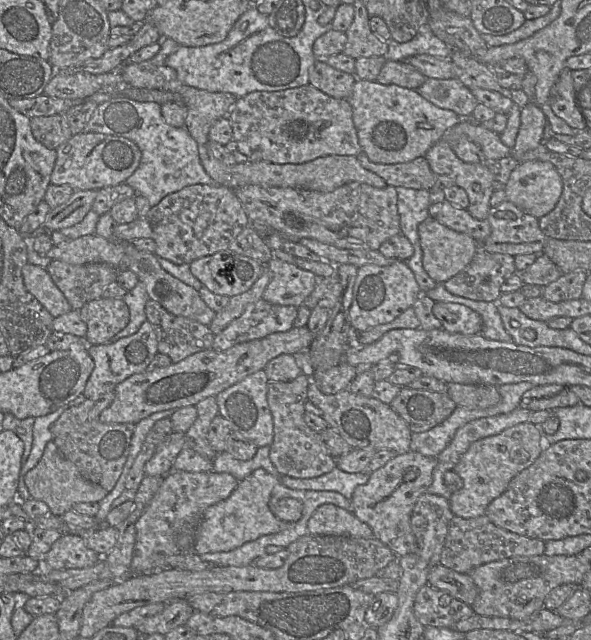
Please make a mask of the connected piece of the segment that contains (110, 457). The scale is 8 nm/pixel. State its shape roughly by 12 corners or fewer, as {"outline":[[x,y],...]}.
{"outline":[[112,391],[65,410],[53,442],[107,492],[122,472],[133,423],[105,424]]}

